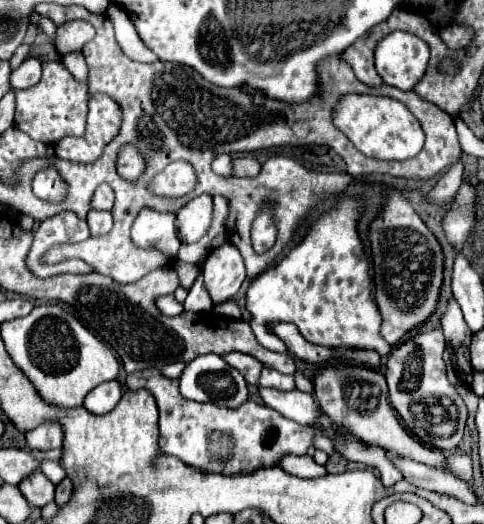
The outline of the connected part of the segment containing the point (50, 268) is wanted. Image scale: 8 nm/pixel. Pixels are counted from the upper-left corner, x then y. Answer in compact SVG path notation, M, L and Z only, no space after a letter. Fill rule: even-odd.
M64 211L56 217L50 217L40 223L40 227L34 231L34 241L26 259L28 271L32 271L40 279L48 279L60 273L74 273L74 275L88 275L94 273L94 269L84 261L62 261L60 265L42 265L40 257L44 251L56 244L77 243L90 237L89 227L85 219L80 219L72 211Z

